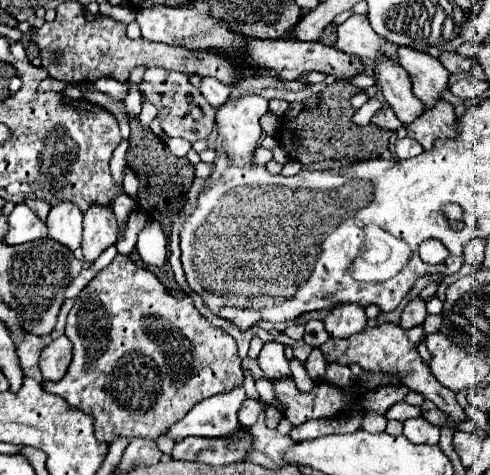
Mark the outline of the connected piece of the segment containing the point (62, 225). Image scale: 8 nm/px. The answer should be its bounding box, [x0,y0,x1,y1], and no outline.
[47,201,83,251]

